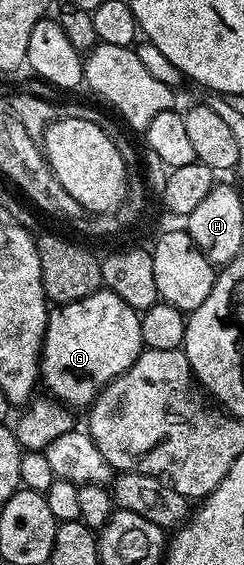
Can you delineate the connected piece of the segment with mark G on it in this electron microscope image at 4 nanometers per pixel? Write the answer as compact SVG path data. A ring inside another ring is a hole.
M105 288L97 290L84 300L68 302L51 309L50 319L46 321L46 337L42 339L41 385L46 385L50 389L47 391L53 397L71 408L89 407L98 399L98 394L114 378L119 378L142 353L144 347L140 332L141 323L139 311L124 304L124 300L116 296L116 292Z

